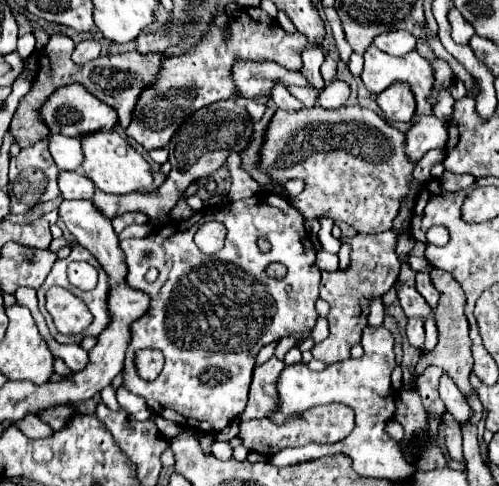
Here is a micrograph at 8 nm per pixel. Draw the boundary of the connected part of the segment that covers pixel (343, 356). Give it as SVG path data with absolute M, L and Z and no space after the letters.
M384 231L378 235L354 235L348 239L340 239L342 243L352 245L352 261L348 269L338 269L334 273L321 271L320 298L330 303L328 323L330 323L330 335L314 345L312 355L314 359L332 365L338 361L350 359L350 349L360 343L362 329L368 325L368 313L370 313L370 301L374 297L382 297L396 281L400 273L400 259L396 255L394 245L394 231Z

